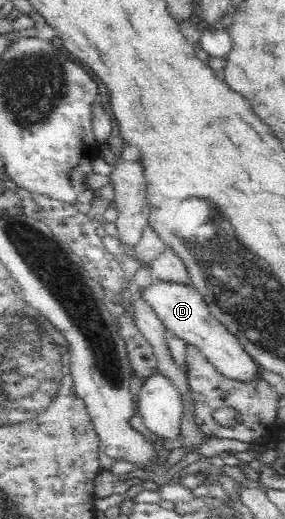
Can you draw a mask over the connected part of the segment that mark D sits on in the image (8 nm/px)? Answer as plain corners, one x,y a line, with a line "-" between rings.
155,282
142,292
142,299
154,309
167,331
194,345
217,368
217,371
228,378
240,382
253,382
261,378
259,365
244,350
241,342
213,314
203,296
193,286
180,282

